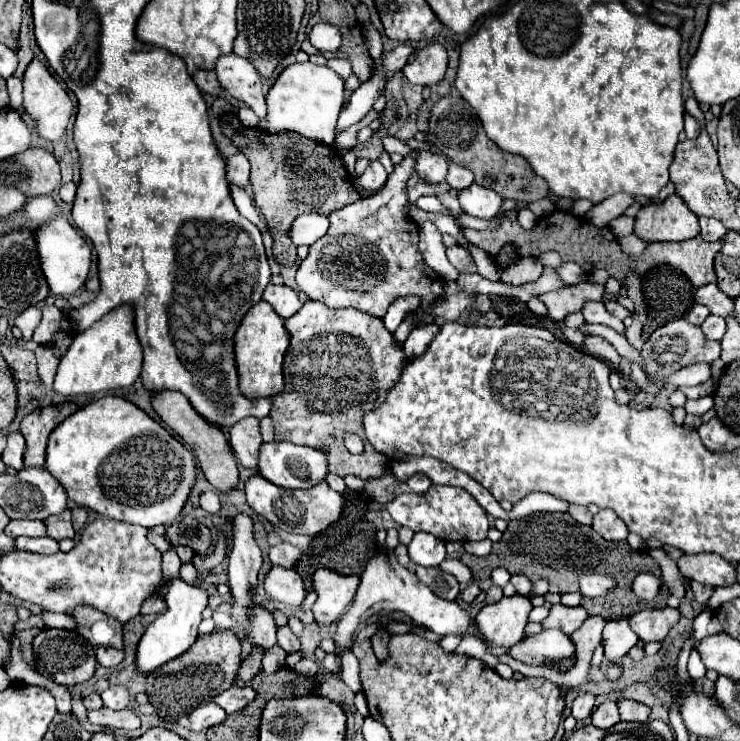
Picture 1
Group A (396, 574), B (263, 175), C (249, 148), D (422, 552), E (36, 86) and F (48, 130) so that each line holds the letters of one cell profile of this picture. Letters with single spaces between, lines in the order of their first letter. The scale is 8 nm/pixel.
A
B C
D
E F

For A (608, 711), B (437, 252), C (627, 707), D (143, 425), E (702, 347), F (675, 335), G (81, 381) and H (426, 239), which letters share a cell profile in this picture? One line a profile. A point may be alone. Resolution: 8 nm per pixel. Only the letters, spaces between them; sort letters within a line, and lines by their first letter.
A
B H
C
D
E F
G

